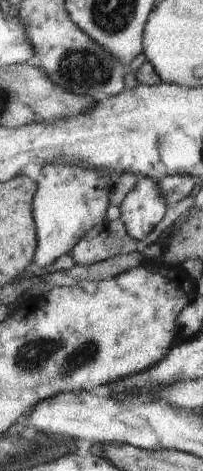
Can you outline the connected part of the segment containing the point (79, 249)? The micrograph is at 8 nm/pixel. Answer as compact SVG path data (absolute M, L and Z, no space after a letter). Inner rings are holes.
M121 219L102 223L86 231L86 235L72 247L70 256L75 264L91 265L124 253L137 252L140 245L132 240Z

